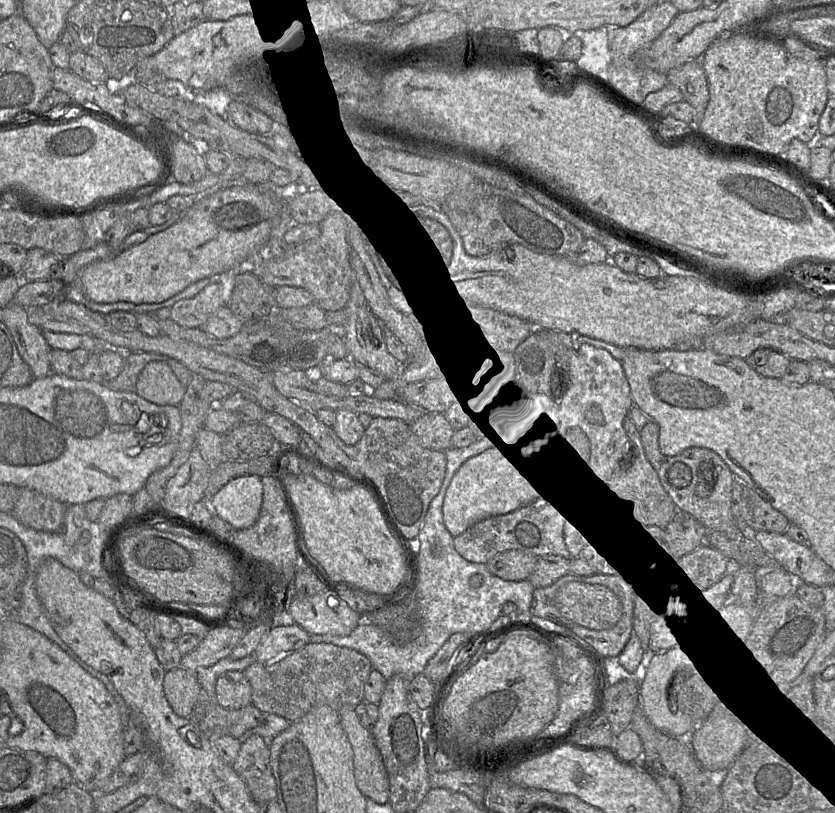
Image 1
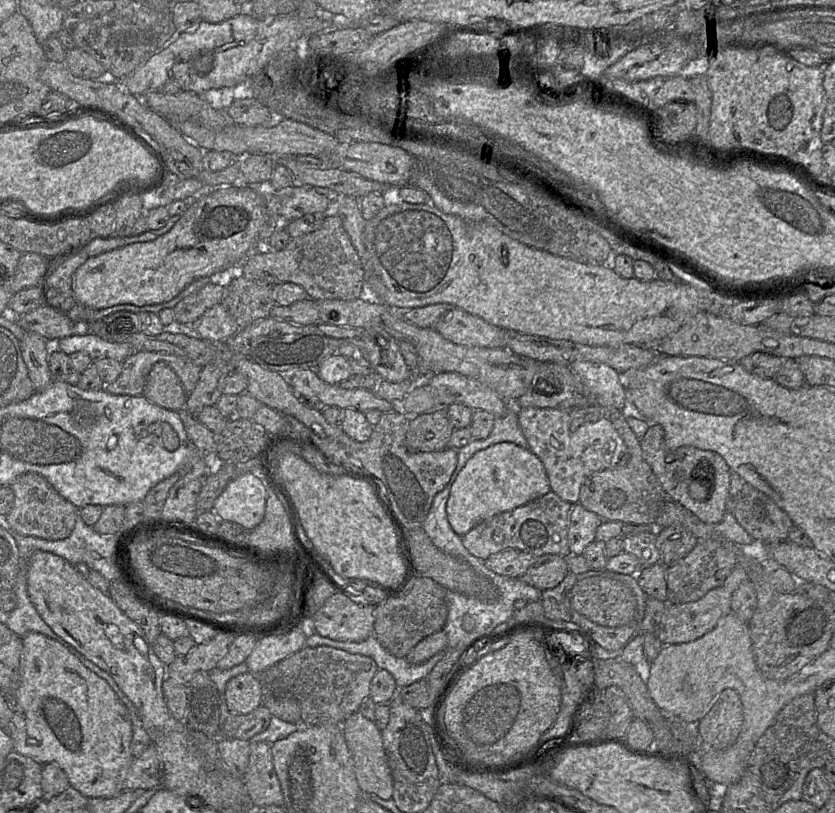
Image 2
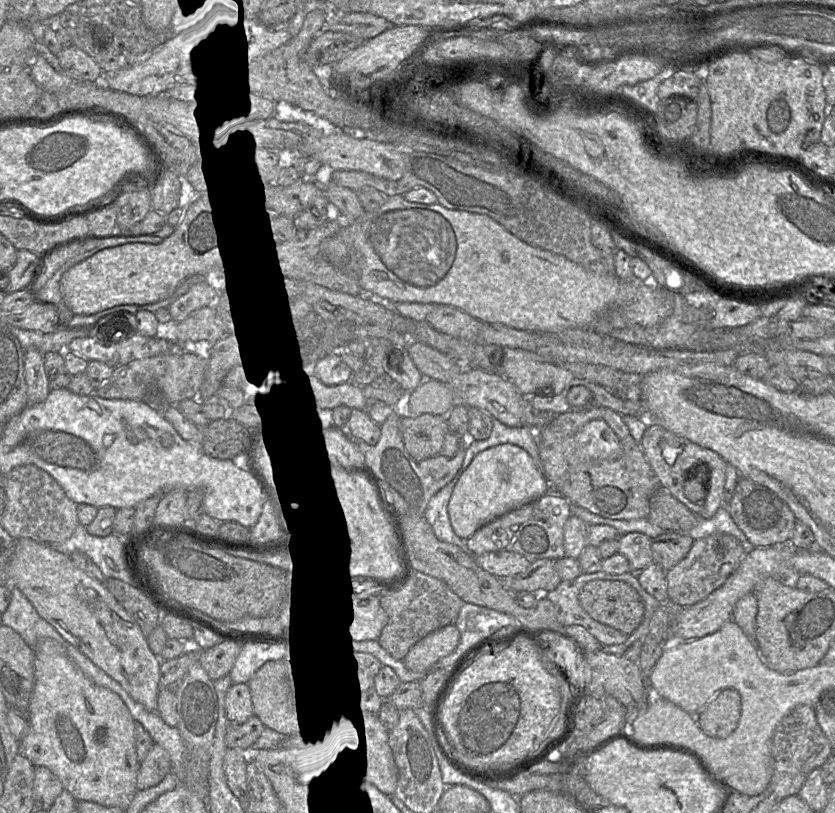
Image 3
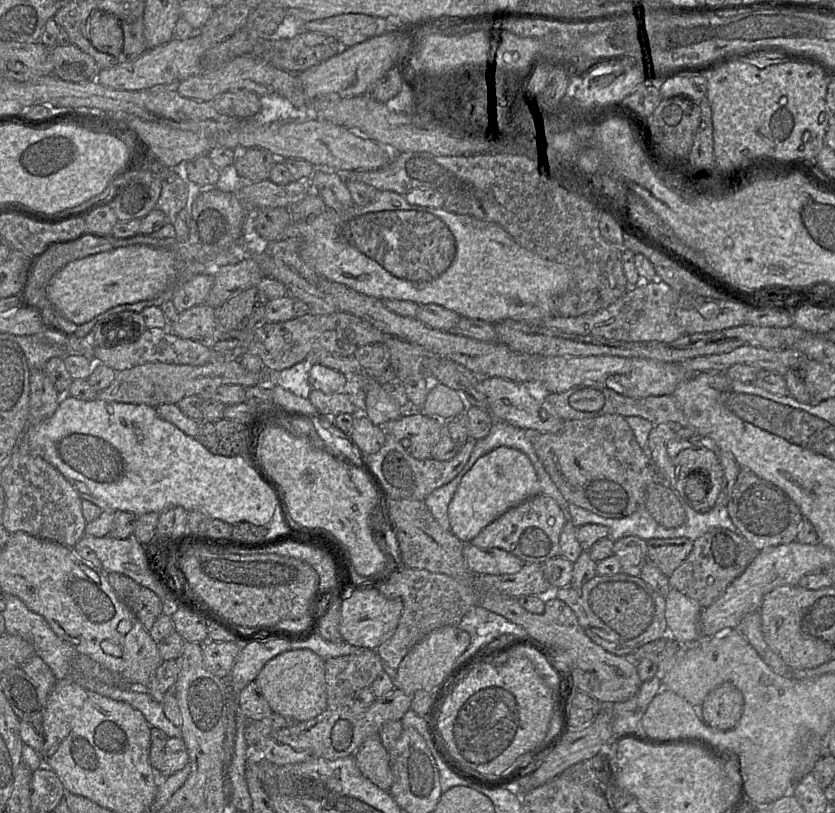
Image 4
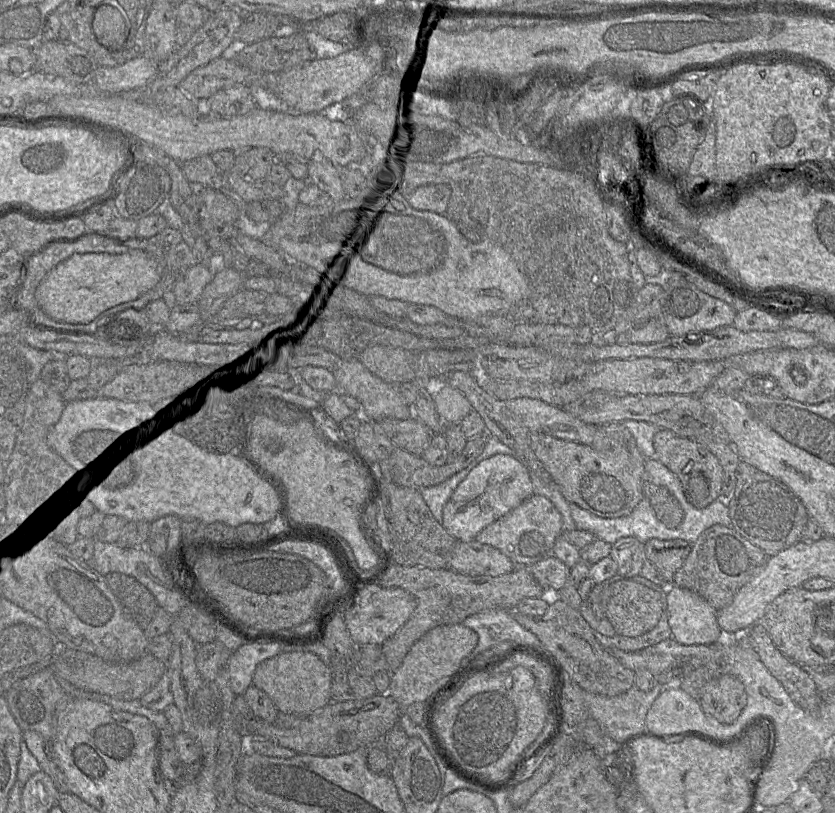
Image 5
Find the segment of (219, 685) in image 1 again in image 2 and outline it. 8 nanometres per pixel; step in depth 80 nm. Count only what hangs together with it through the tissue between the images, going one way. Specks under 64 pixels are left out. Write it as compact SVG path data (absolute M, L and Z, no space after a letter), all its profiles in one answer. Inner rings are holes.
M248 672L231 678L224 694L231 714L246 715L263 702L263 687L258 676Z

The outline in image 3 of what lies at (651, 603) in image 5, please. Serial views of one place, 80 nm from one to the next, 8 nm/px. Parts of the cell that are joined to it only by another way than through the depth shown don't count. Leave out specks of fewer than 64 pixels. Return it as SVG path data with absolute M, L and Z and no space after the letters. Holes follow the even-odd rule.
M596 580L579 594L579 604L595 621L630 636L644 617L644 604L638 592L622 581Z

